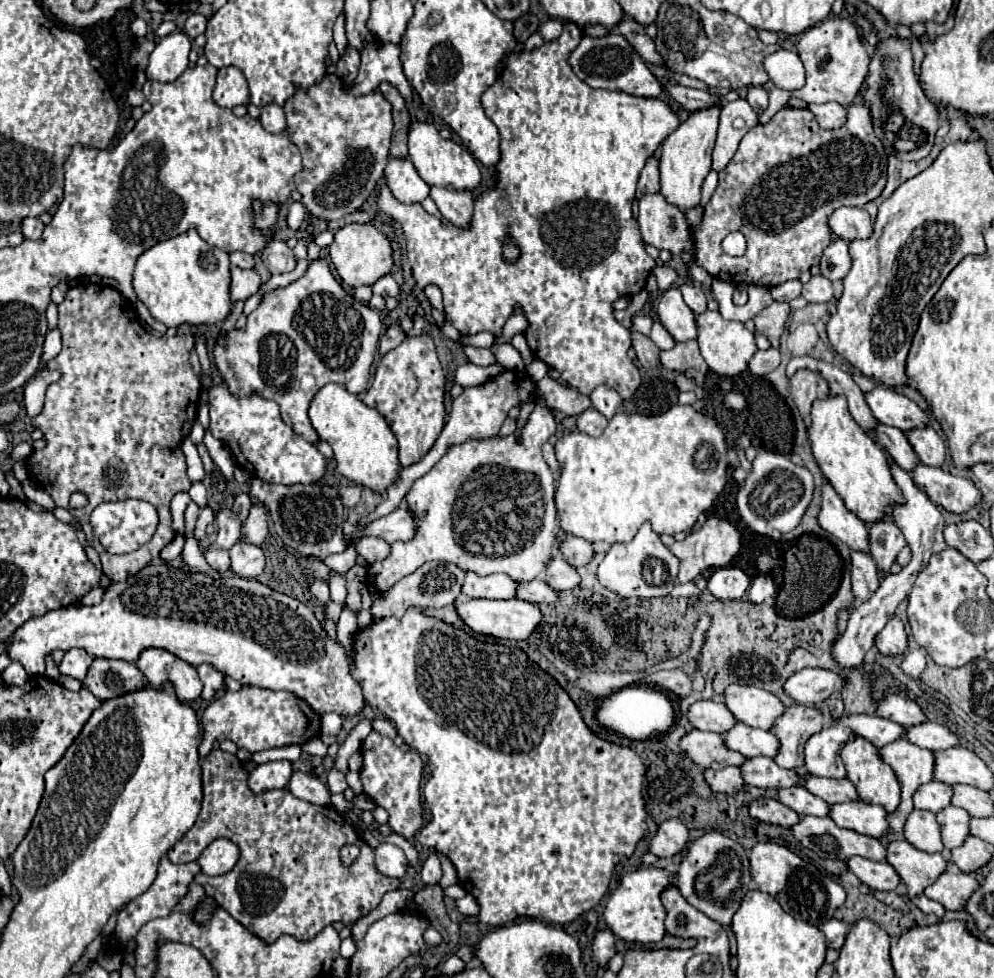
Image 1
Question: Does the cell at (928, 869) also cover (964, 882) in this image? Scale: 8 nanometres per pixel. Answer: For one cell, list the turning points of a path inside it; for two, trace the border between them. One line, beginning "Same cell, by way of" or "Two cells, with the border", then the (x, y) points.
Two cells, with the border (947, 910), (938, 901), (930, 899), (924, 891), (930, 885), (933, 885), (938, 880), (938, 877), (949, 868)

